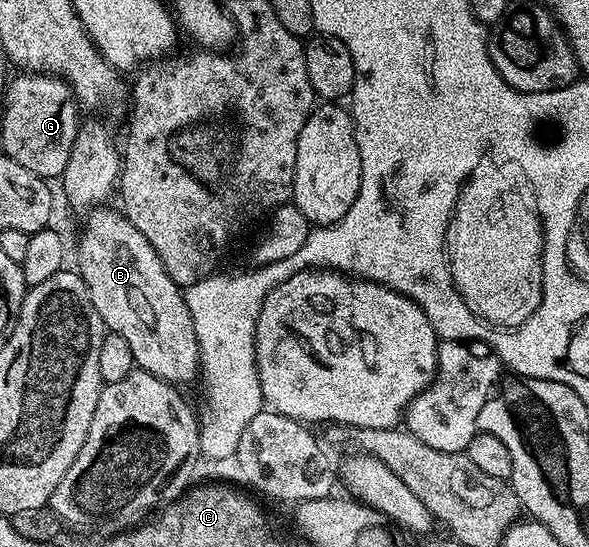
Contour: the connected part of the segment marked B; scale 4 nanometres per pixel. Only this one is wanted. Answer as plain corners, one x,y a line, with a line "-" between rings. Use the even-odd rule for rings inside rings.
103,205
92,210
86,216
87,224
79,235
78,270
89,289
89,297
93,301
93,309
101,317
104,328
112,335
125,337
129,349
133,349
136,368
153,373
153,377
161,377
166,383
184,385
200,378
199,346
195,322
189,313
189,305
185,305
183,291
169,277
165,265
161,265
161,257
153,253
153,245
137,233
137,229
128,221
127,216
118,210
110,211
110,206

